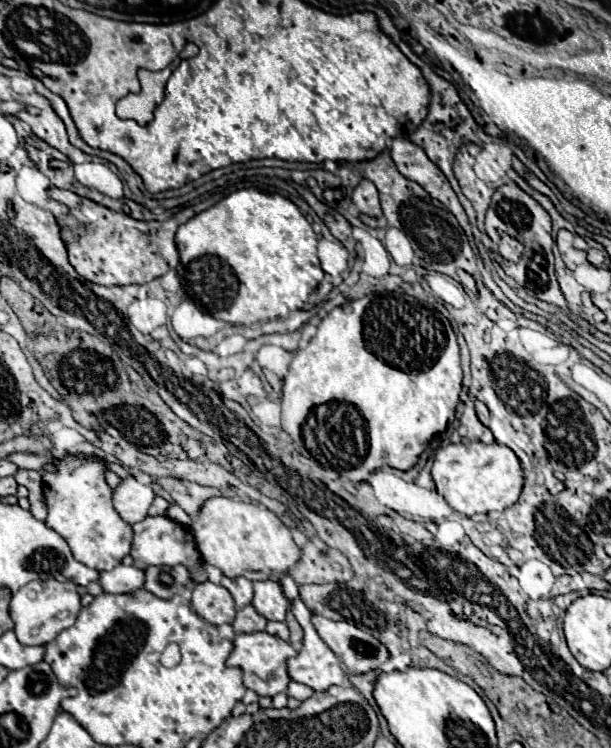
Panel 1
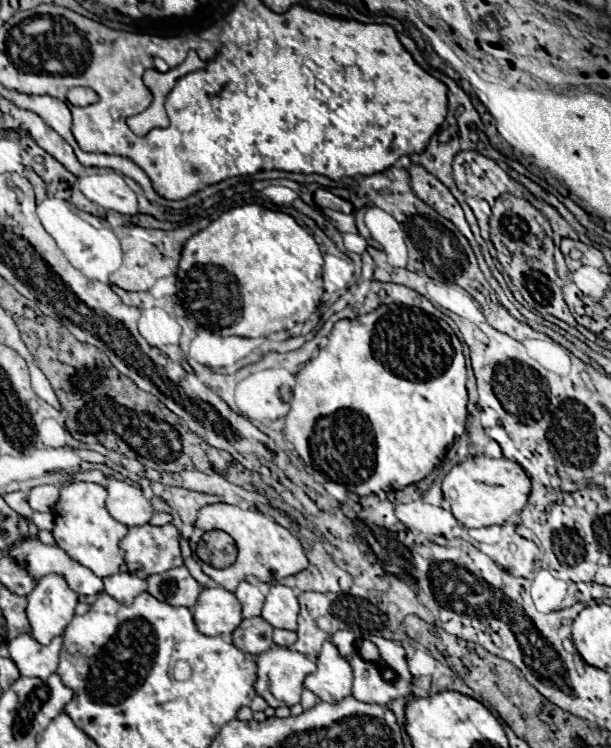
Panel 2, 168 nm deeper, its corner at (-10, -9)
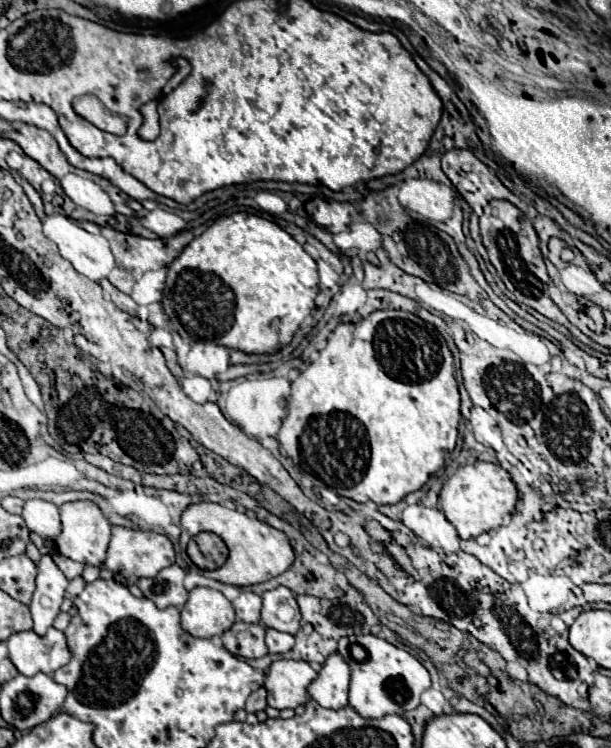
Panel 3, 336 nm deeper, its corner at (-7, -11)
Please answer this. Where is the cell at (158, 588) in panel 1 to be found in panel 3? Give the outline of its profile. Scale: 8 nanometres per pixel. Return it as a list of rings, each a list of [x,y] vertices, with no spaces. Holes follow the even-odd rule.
[[[171,565],[153,579],[139,579],[137,587],[161,609],[171,605],[183,607],[189,599],[189,591],[183,587],[183,579],[185,569],[181,569],[179,565]]]

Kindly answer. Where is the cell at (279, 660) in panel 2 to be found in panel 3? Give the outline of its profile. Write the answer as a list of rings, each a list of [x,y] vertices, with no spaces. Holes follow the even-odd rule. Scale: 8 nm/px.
[[[279,659],[267,669],[267,703],[275,709],[295,709],[307,701],[307,685],[317,677],[307,661]]]

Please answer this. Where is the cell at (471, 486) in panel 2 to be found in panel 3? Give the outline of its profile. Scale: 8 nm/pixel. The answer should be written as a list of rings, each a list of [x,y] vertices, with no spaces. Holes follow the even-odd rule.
[[[477,461],[473,465],[465,465],[465,467],[457,469],[445,481],[445,485],[439,493],[439,507],[443,509],[445,517],[453,523],[459,537],[471,539],[471,537],[477,537],[479,533],[499,527],[503,517],[507,513],[515,511],[517,499],[519,499],[517,485],[499,463]]]

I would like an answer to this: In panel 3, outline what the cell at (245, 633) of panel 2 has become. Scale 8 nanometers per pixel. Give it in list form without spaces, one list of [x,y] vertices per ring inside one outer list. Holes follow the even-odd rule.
[[[235,621],[233,627],[221,635],[221,639],[225,649],[237,657],[255,659],[269,653],[265,645],[265,627],[261,623]]]

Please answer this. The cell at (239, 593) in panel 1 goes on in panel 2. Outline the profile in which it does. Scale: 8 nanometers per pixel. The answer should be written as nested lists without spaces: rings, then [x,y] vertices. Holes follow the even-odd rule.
[[[244,581],[244,583],[238,585],[238,589],[234,591],[234,595],[242,603],[242,615],[246,619],[260,615],[262,605],[264,605],[264,595],[262,595],[262,591],[256,585],[250,585],[250,583]]]

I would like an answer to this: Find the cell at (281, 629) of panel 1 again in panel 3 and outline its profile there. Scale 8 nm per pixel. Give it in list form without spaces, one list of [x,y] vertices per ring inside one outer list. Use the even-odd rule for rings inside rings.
[[[267,629],[267,647],[269,653],[287,653],[295,645],[291,633],[281,633],[275,629]]]

